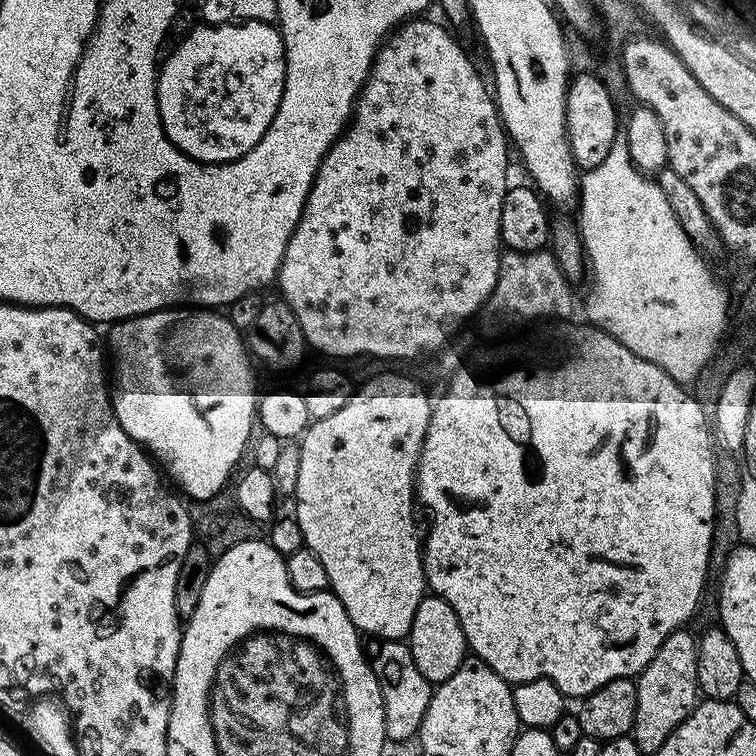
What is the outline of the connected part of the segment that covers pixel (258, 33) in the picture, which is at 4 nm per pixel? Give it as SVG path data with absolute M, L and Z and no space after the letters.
M269 22L200 24L173 50L157 75L159 116L180 152L206 164L240 160L264 136L281 104L284 37Z

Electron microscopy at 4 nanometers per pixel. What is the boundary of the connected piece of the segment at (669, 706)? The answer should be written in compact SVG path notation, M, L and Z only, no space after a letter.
M687 627L677 628L669 634L666 642L658 646L658 654L650 658L648 665L635 677L638 690L638 710L630 737L641 754L651 754L682 726L682 722L696 708L701 695L698 686L698 640L688 633Z

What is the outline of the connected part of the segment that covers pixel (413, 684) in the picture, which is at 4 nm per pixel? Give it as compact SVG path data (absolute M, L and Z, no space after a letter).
M403 639L384 640L381 645L376 657L371 657L370 663L372 673L382 690L385 737L396 744L404 744L407 740L415 741L420 735L422 718L426 718L426 706L430 706L434 686L429 680L422 678L422 670L418 670L414 654Z

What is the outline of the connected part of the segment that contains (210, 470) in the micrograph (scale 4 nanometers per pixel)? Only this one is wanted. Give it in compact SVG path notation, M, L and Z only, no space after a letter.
M161 310L158 312L148 312L145 316L131 316L128 320L121 320L119 322L113 323L111 325L112 333L109 336L106 336L106 344L110 349L110 360L116 363L116 384L114 380L114 391L111 393L112 398L112 409L114 410L114 414L118 418L118 422L122 426L122 430L126 430L126 434L130 434L130 438L134 442L138 442L140 445L144 447L144 451L148 453L149 456L152 457L153 460L156 461L157 465L165 473L168 472L173 476L174 479L180 483L179 491L183 493L185 497L193 496L191 499L193 501L199 502L202 500L209 500L211 496L219 496L221 493L225 491L224 483L228 480L228 475L232 472L232 467L235 466L236 463L240 460L240 455L244 452L244 447L248 444L248 439L252 436L252 424L254 428L254 421L256 420L256 405L258 403L258 391L256 392L256 376L252 373L252 364L254 365L253 357L250 355L248 346L245 340L245 337L242 335L241 329L237 327L235 323L227 315L221 314L221 316L215 316L215 311L212 310Z

